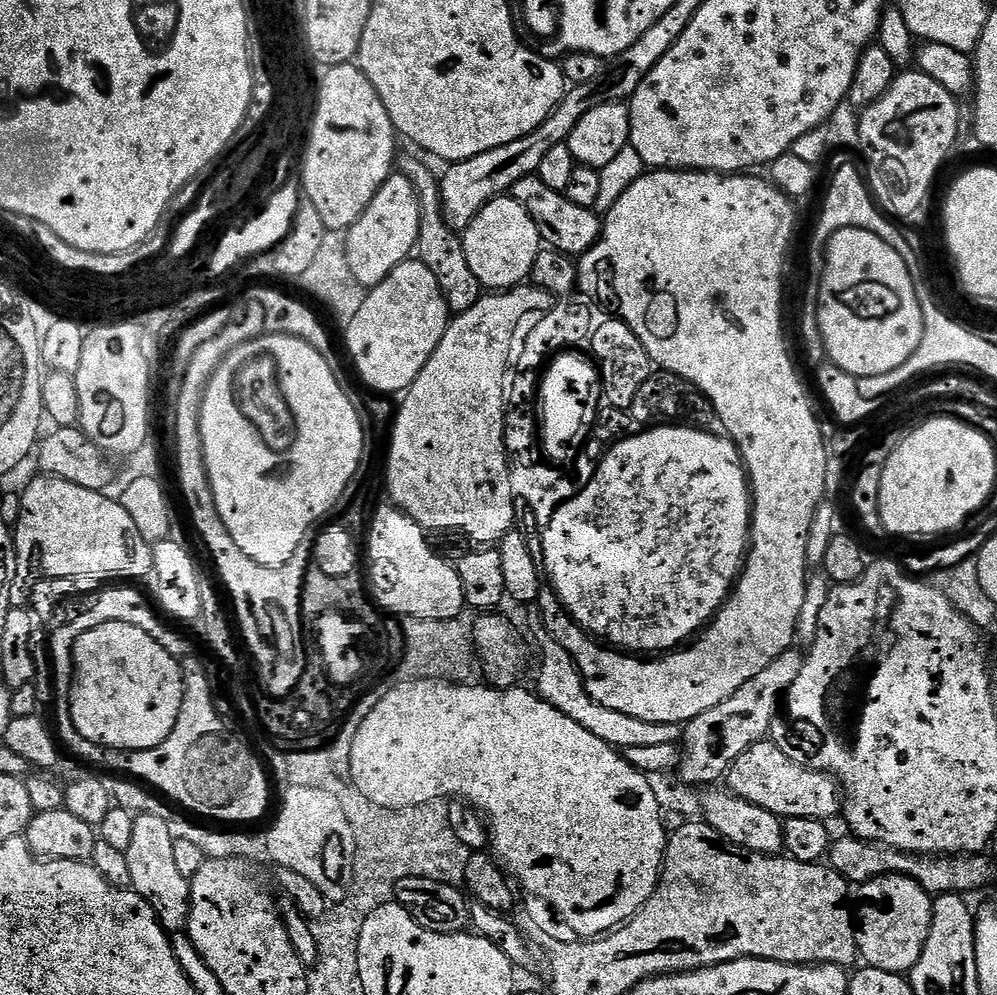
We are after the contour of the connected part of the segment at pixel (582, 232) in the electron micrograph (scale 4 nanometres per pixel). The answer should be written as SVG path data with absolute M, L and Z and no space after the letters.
M537 175L522 178L522 182L514 182L510 195L528 211L530 218L534 218L540 239L549 249L579 258L589 252L600 238L601 217L593 209L574 206L567 194L550 190L550 186L546 186L546 182L542 182Z

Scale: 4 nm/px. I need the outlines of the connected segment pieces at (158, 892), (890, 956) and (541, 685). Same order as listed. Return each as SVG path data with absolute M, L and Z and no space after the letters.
M139 813L134 822L134 834L130 850L126 852L126 862L130 862L131 891L137 892L149 906L156 911L156 917L164 931L180 934L188 927L188 915L192 909L192 886L182 878L174 859L174 842L177 837L172 833L173 825L162 817L150 813Z
M879 876L859 885L858 892L860 892L860 909L858 907L855 909L854 916L858 921L856 947L859 959L864 960L863 963L870 968L901 974L911 973L930 934L933 897L921 884L914 882L909 876Z
M545 639L544 657L540 660L540 678L537 677L536 688L540 699L545 700L554 710L562 710L566 718L574 718L578 726L586 726L594 738L602 738L602 742L612 745L617 750L633 748L634 746L662 746L663 744L675 744L681 739L682 728L678 724L659 724L658 722L642 722L642 718L630 718L630 714L618 714L614 710L606 710L584 689L584 679L576 664L562 650L557 640Z

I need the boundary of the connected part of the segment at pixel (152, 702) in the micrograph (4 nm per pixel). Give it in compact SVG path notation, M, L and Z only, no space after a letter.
M106 622L102 626L94 626L94 630L87 630L86 634L82 634L82 638L78 638L72 651L72 667L74 675L70 696L70 714L78 734L90 743L105 748L122 748L130 752L137 752L158 746L174 730L174 722L178 722L178 714L182 710L184 701L184 668L181 661L166 654L166 650L162 650L162 646L158 646L158 642L154 642L154 638L150 638L150 634L146 634L146 630L138 630L138 626L130 626L130 622Z

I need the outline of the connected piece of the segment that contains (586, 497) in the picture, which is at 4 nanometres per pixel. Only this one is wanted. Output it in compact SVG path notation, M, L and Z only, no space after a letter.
M652 426L638 432L613 443L605 451L609 452L605 454L604 461L600 460L596 465L591 488L584 495L572 497L561 505L550 518L549 524L542 528L545 552L543 571L552 575L551 587L567 608L568 615L573 616L580 627L593 637L632 654L664 654L691 641L728 599L746 563L746 553L750 547L750 517L754 504L750 499L750 477L740 459L740 452L736 449L736 441L727 435L701 432L699 428L687 426Z

